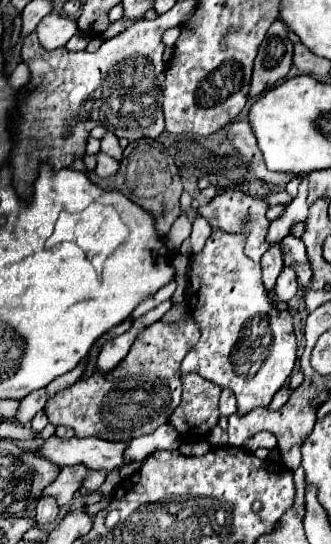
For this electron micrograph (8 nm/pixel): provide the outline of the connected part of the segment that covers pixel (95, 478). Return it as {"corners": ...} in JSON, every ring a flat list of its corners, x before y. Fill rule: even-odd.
{"corners":[[93,471,93,473,89,473,83,487,87,487,89,491,97,491,103,485,103,481,107,479,107,475,109,475,109,471]]}

